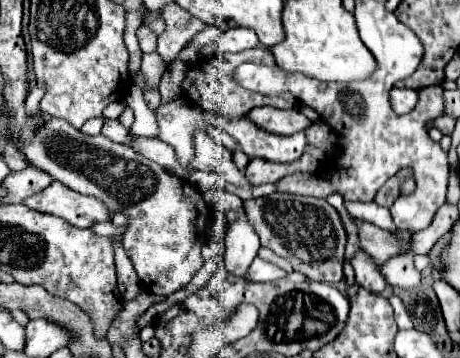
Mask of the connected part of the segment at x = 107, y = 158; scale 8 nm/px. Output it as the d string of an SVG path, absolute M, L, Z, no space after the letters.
M57 118L45 120L23 154L31 166L47 172L53 180L63 182L79 194L91 194L103 200L111 214L125 212L129 216L123 246L141 284L149 292L167 297L183 288L203 266L201 246L207 202L187 180L169 174L157 162L147 160L127 146L107 142L103 134L83 134Z

